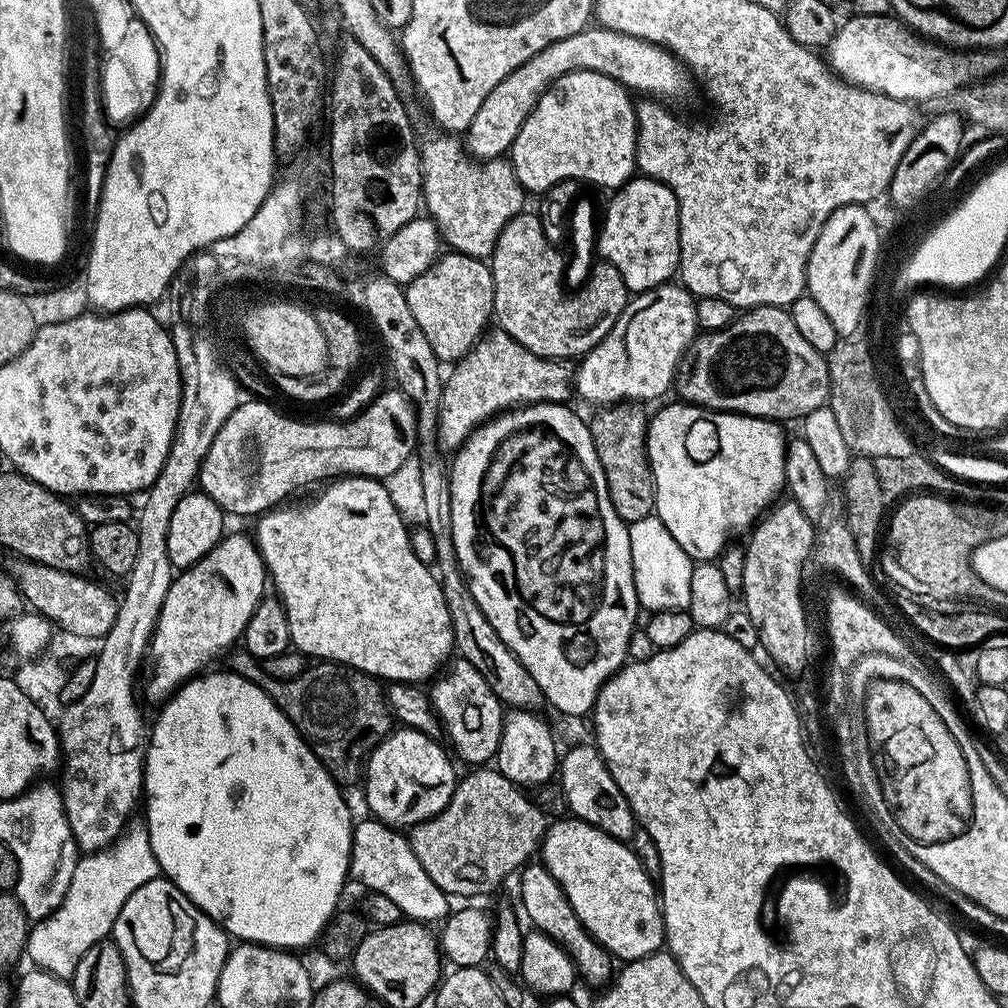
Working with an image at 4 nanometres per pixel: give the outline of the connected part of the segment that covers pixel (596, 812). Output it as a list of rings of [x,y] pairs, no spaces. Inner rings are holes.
[[[595,743],[576,744],[565,756],[563,753],[559,757],[558,781],[564,791],[568,811],[575,819],[602,830],[615,840],[631,841],[638,827],[636,815],[632,813],[630,802],[626,802],[622,790],[618,790],[618,782],[614,782]]]

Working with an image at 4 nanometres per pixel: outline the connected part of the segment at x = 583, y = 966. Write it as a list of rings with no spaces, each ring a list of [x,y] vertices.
[[[528,862],[524,864],[522,871],[520,872],[520,883],[518,885],[518,891],[520,891],[520,904],[519,907],[522,909],[524,907],[523,915],[526,917],[528,915],[528,920],[532,923],[531,927],[538,932],[545,932],[550,938],[554,938],[554,942],[558,942],[566,950],[566,954],[570,954],[570,958],[574,962],[576,967],[577,977],[581,981],[584,980],[588,984],[600,984],[599,986],[604,986],[613,979],[614,976],[614,957],[612,953],[602,947],[602,945],[597,942],[597,940],[584,929],[582,922],[574,914],[574,910],[570,906],[570,902],[566,898],[566,894],[562,890],[562,886],[558,881],[549,874],[548,869],[544,867],[543,863]]]

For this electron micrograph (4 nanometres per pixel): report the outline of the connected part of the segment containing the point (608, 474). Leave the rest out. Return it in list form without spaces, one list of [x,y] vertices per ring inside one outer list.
[[[621,402],[601,407],[600,412],[590,420],[594,450],[598,454],[598,462],[604,471],[606,486],[610,494],[610,502],[614,506],[617,516],[621,516],[628,524],[638,522],[639,519],[653,515],[656,510],[656,483],[652,477],[652,467],[648,461],[648,422],[649,417],[639,403]]]

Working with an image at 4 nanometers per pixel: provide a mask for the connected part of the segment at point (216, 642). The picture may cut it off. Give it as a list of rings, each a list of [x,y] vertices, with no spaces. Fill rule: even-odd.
[[[225,535],[198,563],[183,569],[173,579],[170,590],[166,594],[166,602],[162,602],[162,610],[156,619],[156,629],[152,631],[152,640],[148,644],[146,653],[146,671],[142,676],[143,699],[145,696],[150,703],[159,705],[181,684],[191,680],[193,676],[201,675],[215,656],[223,657],[243,637],[246,626],[250,622],[250,614],[254,614],[258,602],[266,595],[264,584],[266,588],[264,560],[251,535]]]

